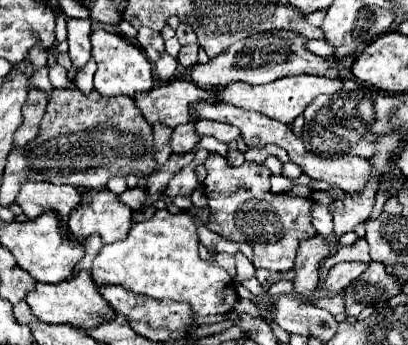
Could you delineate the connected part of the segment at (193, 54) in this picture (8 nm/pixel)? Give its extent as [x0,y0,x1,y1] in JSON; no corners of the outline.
[178,43,198,67]

